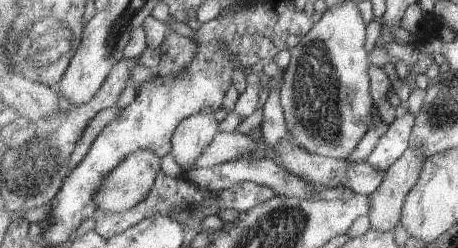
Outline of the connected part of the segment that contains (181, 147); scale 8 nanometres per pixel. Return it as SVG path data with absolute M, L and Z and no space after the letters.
M204 109L178 125L173 135L172 154L184 174L196 168L201 155L213 143L220 131L218 123L214 119L214 110Z

